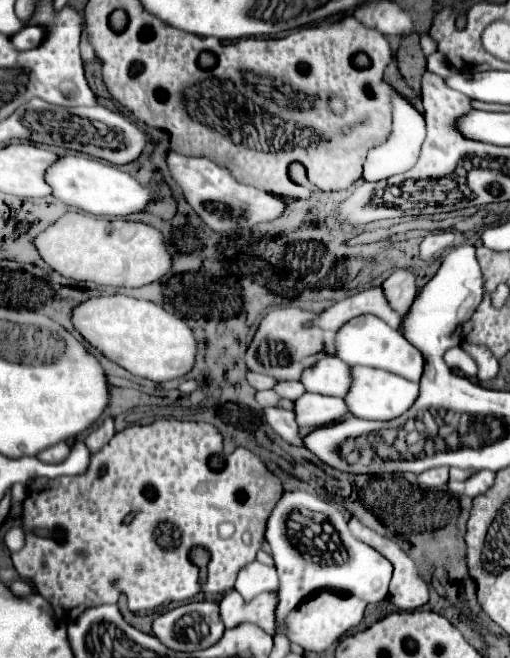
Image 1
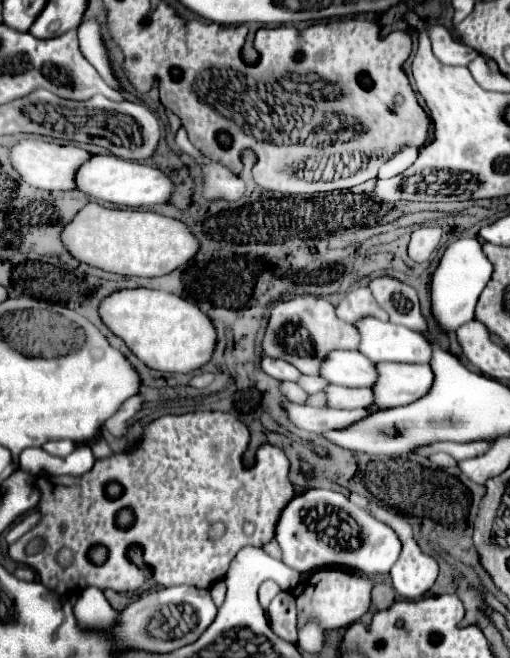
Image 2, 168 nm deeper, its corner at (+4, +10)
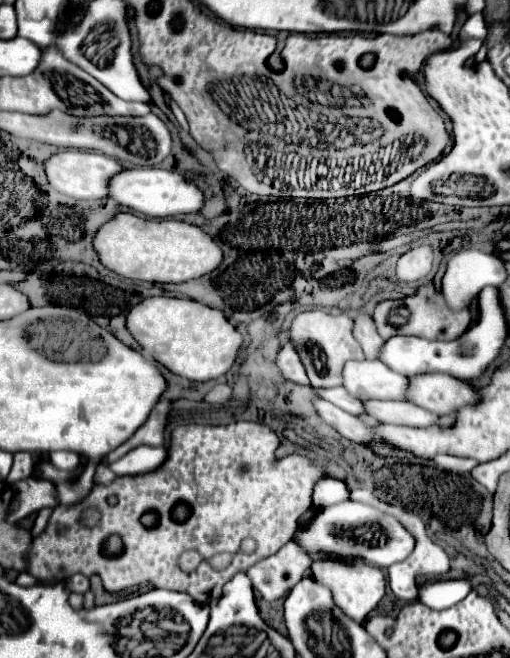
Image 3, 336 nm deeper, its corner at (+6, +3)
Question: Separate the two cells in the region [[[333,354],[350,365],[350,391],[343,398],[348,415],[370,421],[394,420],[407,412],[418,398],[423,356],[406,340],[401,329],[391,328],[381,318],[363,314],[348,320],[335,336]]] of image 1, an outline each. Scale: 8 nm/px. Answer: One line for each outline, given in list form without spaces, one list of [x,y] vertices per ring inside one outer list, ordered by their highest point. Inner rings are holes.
[[[363,314],[348,320],[335,336],[333,354],[347,365],[370,366],[393,374],[410,382],[420,381],[424,359],[419,350],[403,336],[401,329],[393,329],[384,320],[372,314]]]
[[[350,365],[351,386],[343,401],[347,405],[348,415],[370,421],[394,420],[407,412],[419,395],[418,382],[401,378],[398,374],[370,368],[370,366]]]

